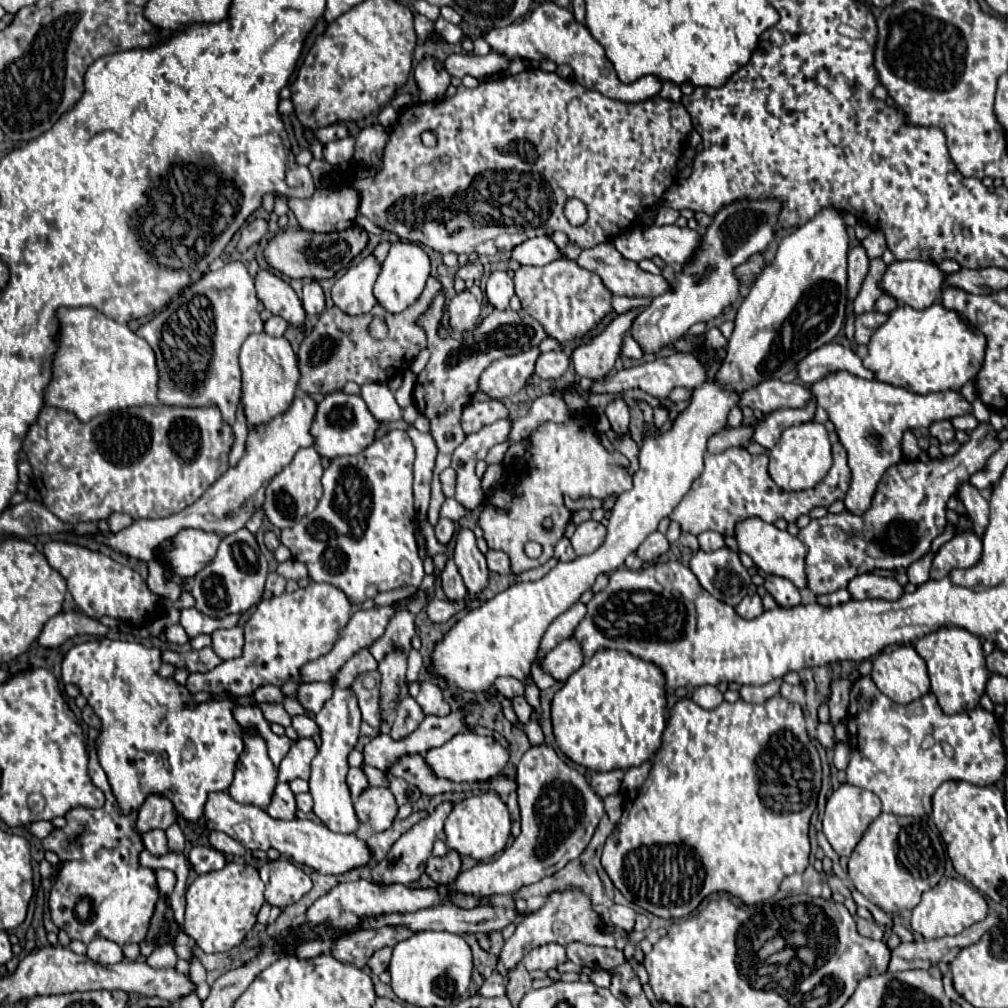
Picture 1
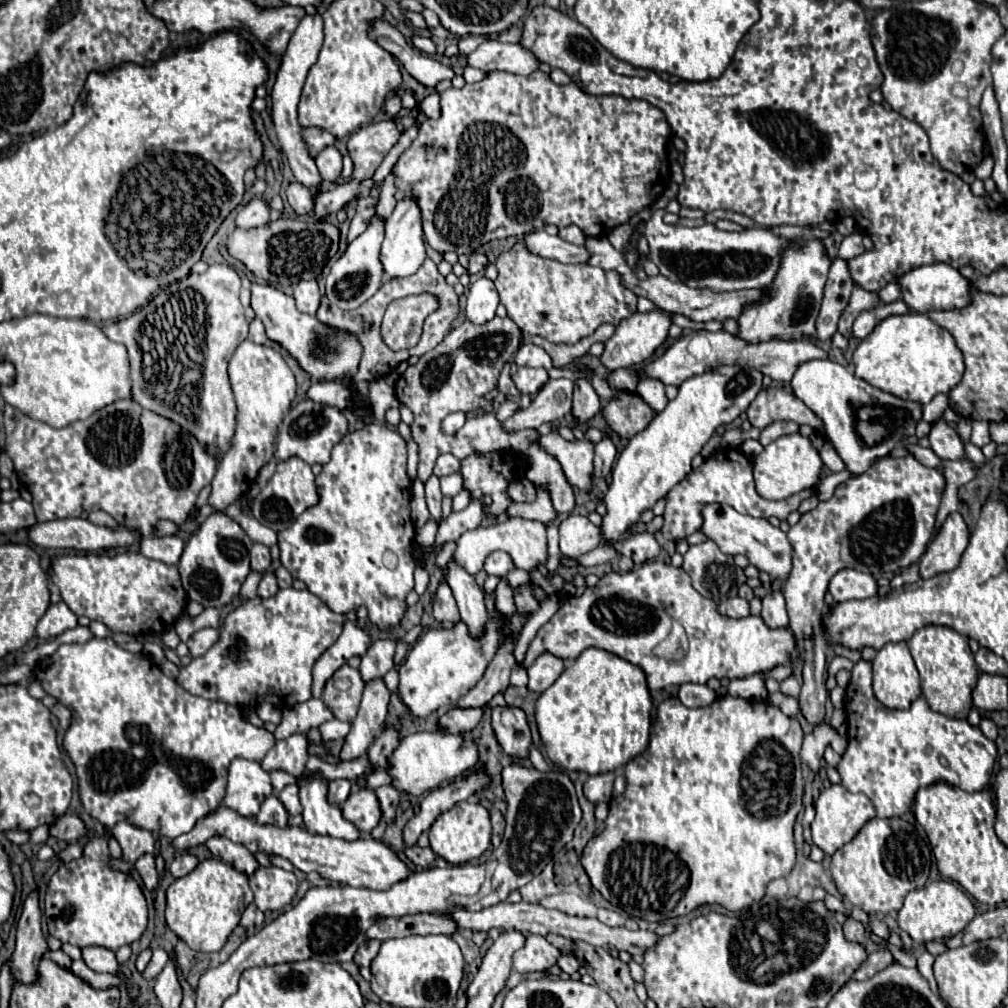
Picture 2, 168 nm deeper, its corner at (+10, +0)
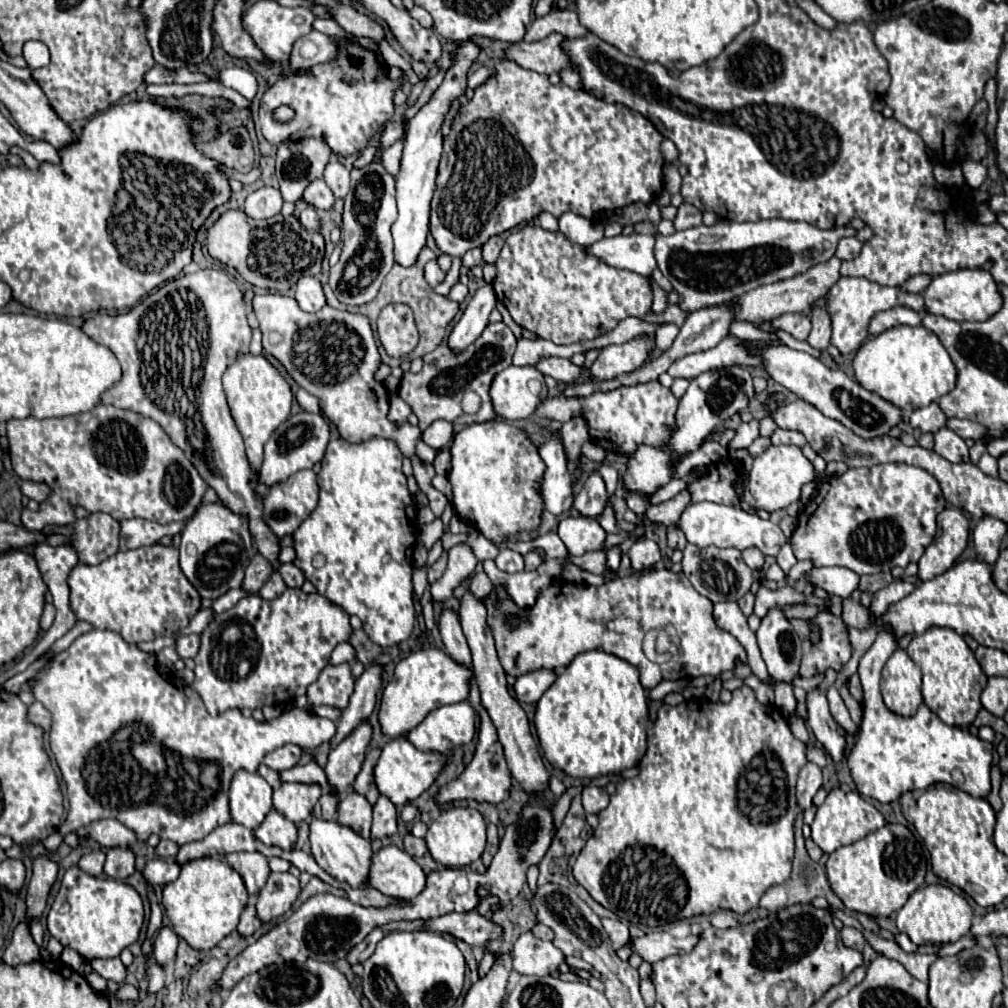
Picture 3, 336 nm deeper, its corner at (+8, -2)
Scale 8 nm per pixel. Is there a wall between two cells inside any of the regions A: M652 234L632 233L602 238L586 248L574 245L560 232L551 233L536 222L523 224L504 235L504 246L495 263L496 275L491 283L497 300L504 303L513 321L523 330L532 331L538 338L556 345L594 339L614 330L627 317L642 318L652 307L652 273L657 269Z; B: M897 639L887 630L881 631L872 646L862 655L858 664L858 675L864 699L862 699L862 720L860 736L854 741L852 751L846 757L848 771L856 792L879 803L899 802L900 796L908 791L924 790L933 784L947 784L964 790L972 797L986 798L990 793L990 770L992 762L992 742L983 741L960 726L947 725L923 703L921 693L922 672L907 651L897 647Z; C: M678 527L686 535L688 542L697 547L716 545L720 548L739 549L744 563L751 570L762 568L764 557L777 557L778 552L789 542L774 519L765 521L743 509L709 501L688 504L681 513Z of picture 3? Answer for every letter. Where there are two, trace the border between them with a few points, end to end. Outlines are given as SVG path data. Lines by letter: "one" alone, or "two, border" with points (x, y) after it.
A: two, border (584, 249), (605, 264), (618, 269), (632, 270), (649, 277)
B: two, border (897, 647), (881, 668), (881, 698), (892, 711), (904, 716), (913, 714), (922, 702)
C: two, border (740, 551), (743, 548), (755, 547), (765, 556)

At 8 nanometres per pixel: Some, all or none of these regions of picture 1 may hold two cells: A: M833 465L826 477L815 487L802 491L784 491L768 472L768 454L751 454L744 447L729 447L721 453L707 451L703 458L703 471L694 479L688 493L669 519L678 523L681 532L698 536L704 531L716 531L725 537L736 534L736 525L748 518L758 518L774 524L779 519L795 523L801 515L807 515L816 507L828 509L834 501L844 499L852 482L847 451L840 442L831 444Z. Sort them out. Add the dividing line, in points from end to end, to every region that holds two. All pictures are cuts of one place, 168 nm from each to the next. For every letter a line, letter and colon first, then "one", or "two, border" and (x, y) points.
A: one

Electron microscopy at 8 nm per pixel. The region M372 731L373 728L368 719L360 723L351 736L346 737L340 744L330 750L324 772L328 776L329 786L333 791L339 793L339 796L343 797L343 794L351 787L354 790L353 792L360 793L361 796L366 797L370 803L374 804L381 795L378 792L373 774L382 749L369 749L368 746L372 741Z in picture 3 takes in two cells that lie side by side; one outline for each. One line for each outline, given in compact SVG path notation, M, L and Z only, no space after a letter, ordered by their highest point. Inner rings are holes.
M364 720L351 736L330 750L324 772L328 776L329 786L341 797L360 773L372 741L372 731L370 721Z
M381 748L367 750L365 761L363 761L360 773L356 777L356 780L351 784L353 792L360 793L361 796L366 797L370 803L374 804L381 795L378 792L378 788L373 777L374 767L382 752Z

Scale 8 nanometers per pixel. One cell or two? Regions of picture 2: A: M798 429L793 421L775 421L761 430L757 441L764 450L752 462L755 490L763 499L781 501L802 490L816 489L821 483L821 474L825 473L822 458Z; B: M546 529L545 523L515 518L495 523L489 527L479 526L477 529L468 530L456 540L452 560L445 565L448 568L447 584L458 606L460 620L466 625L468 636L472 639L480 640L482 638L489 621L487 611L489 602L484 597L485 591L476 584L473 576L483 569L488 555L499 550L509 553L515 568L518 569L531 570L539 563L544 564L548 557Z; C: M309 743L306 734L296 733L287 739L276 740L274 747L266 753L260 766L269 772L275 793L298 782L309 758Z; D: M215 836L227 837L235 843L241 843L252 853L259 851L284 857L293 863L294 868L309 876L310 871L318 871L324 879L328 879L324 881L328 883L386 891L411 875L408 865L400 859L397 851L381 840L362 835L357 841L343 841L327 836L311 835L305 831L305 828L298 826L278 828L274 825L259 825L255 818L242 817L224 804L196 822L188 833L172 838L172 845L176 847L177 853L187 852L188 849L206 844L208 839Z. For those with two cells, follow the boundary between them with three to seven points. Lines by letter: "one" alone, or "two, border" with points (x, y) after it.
A: two, border (797, 432), (784, 434), (764, 446)
B: two, border (451, 560), (462, 568), (473, 575)
C: two, border (269, 772), (275, 769), (285, 770), (296, 778)
D: one

